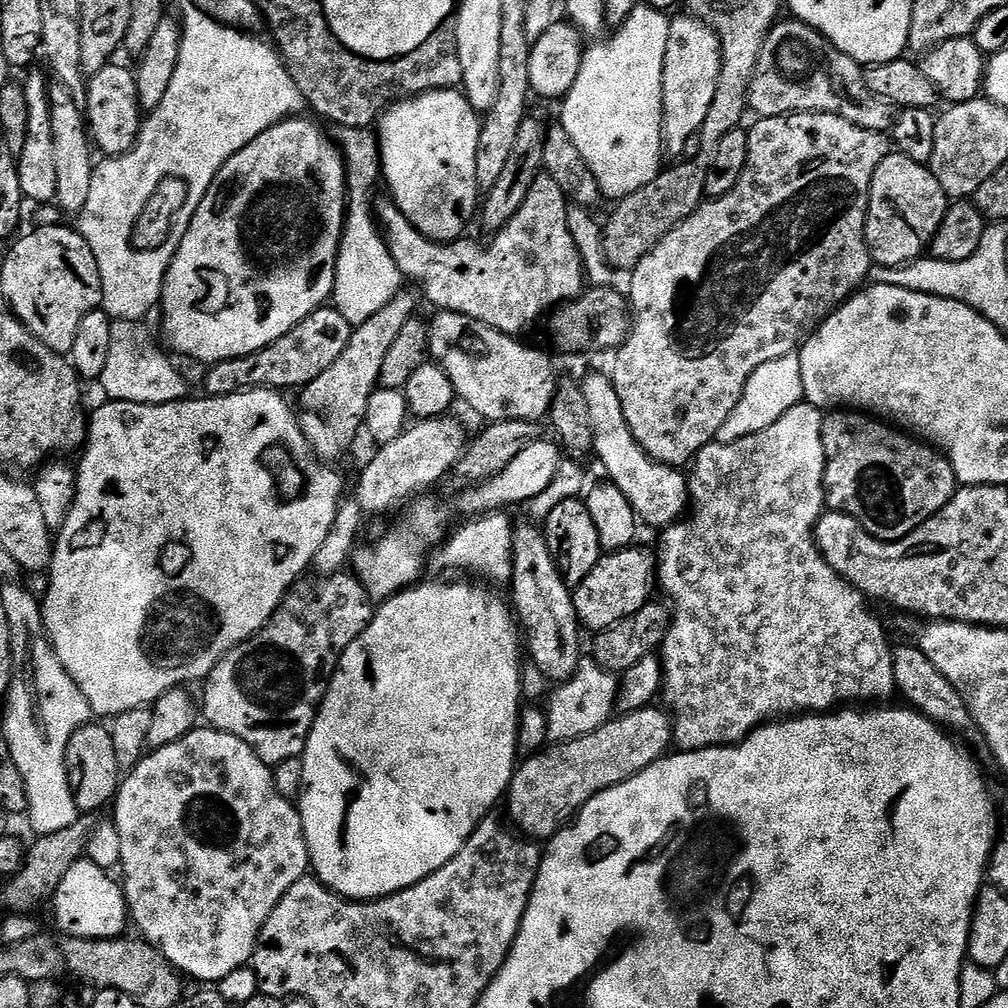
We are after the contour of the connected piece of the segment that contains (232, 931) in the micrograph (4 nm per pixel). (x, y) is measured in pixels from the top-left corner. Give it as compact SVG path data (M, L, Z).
M197 726L190 734L149 751L144 759L123 777L120 791L116 793L114 823L121 838L119 867L124 868L122 887L131 923L136 923L140 927L139 935L155 946L172 963L172 967L185 977L193 976L196 980L221 982L228 975L245 967L252 959L260 932L264 929L266 918L270 918L274 906L278 906L286 890L290 890L290 886L294 886L294 882L301 880L309 871L308 843L304 837L302 818L297 805L286 802L280 796L272 772L273 769L264 764L256 751L246 742L242 742L242 738L219 732L211 726Z

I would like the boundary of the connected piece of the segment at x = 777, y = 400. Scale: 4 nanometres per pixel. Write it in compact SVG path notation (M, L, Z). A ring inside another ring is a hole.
M799 355L783 356L774 362L766 362L758 366L746 382L740 404L726 418L719 434L721 441L741 440L750 434L758 434L758 430L766 430L766 426L774 426L786 410L804 400L804 387L802 386L802 366Z

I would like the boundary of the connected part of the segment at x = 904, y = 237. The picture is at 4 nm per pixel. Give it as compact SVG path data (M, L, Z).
M890 154L886 157L886 159L880 164L880 171L872 176L872 182L874 187L868 192L868 220L864 224L864 238L868 242L868 252L872 256L873 261L875 261L879 267L881 264L884 268L900 268L903 264L908 264L911 260L918 259L923 252L927 253L929 251L932 240L935 239L940 227L942 226L944 215L948 213L950 197L945 194L943 186L940 185L938 178L932 173L931 167L925 166L921 161L914 160L911 156L903 154Z

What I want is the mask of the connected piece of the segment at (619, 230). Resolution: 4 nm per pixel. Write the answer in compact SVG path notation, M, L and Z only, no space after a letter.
M680 164L670 170L661 171L659 176L651 180L646 186L638 189L634 194L623 197L611 216L608 224L603 227L604 255L611 265L621 271L630 272L632 269L652 252L654 246L661 237L667 235L670 230L688 220L700 208L705 201L705 190L708 184L712 184L712 174L702 167L695 168L692 164Z

